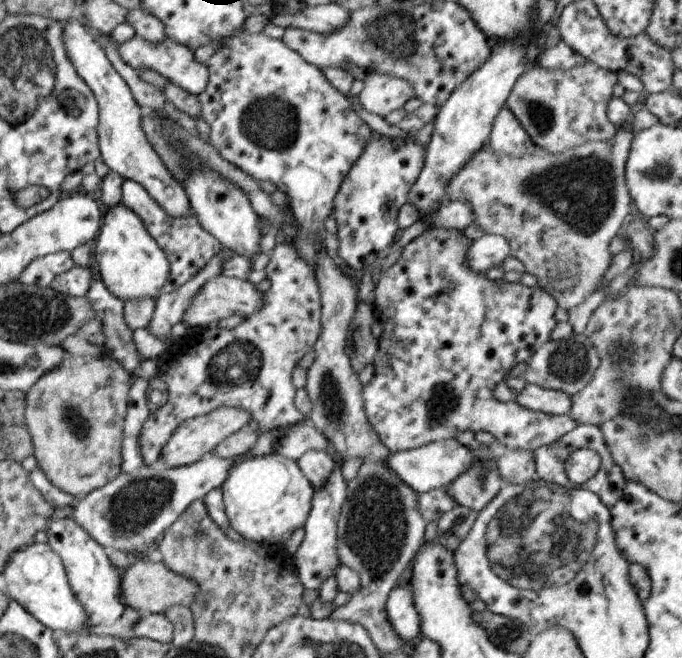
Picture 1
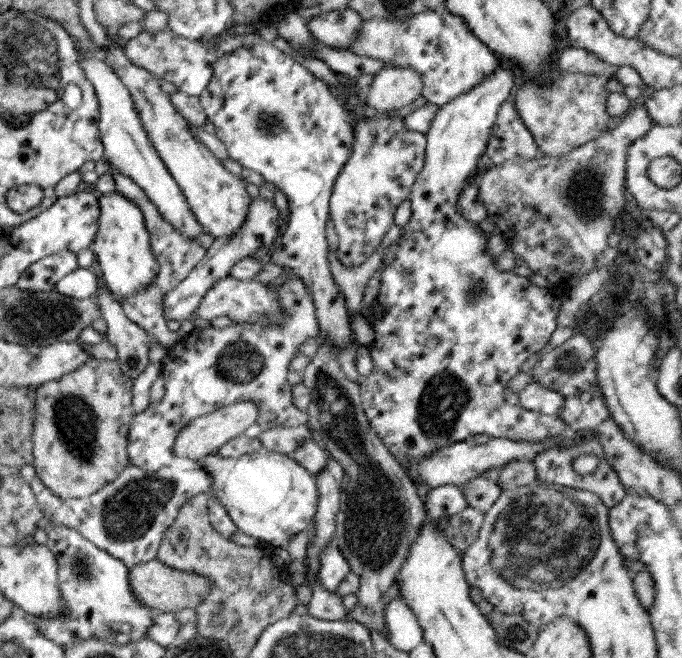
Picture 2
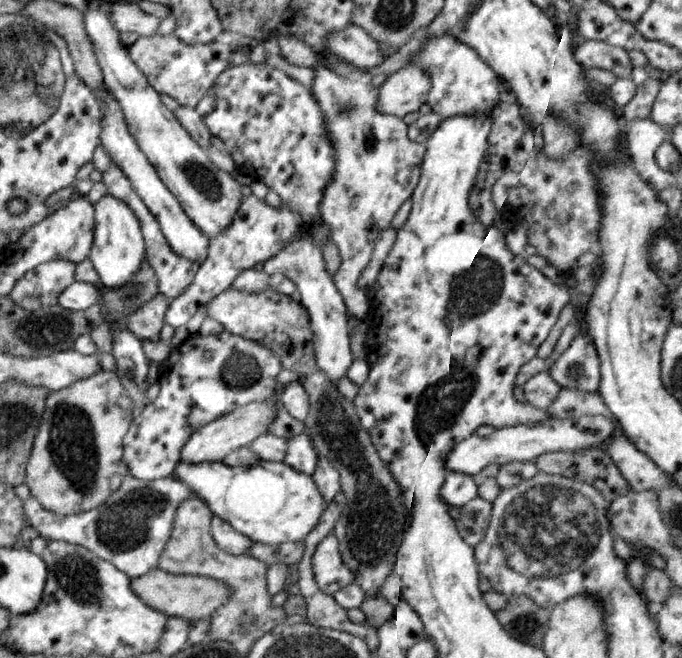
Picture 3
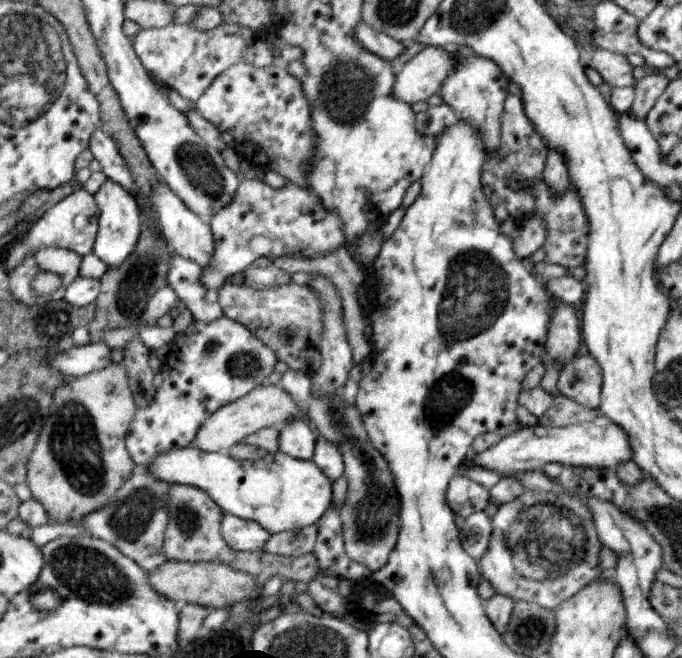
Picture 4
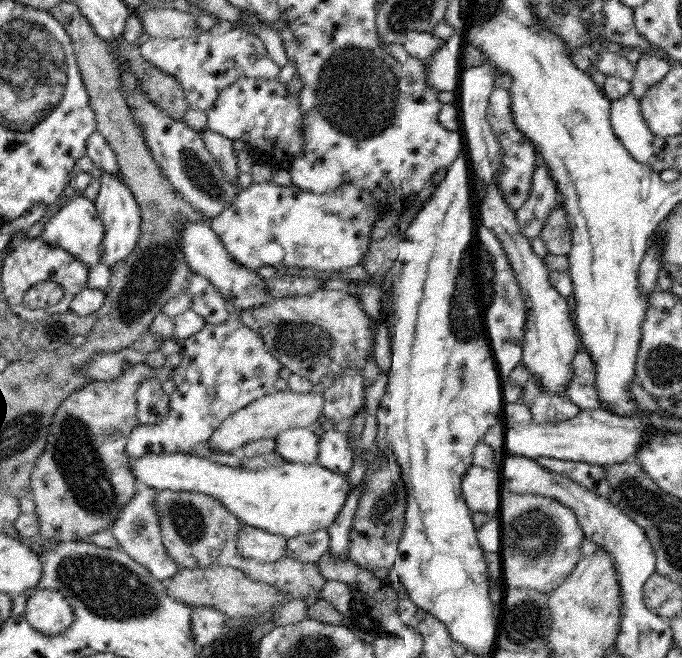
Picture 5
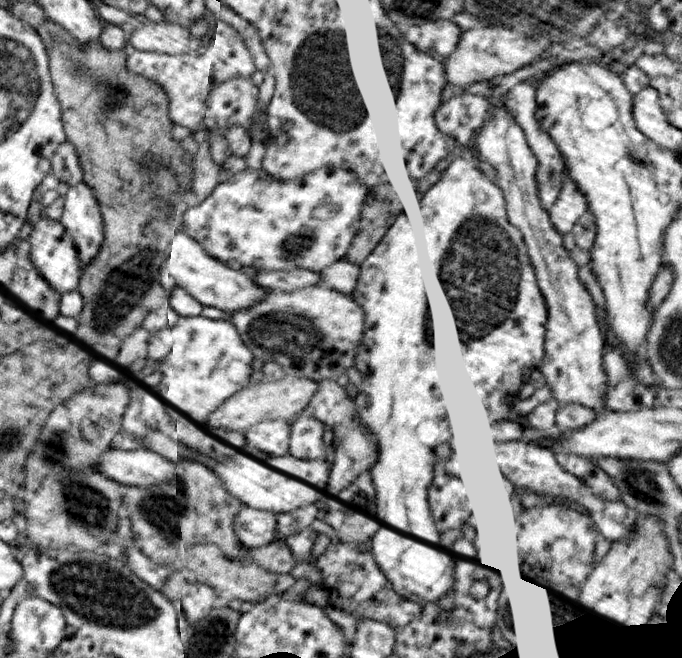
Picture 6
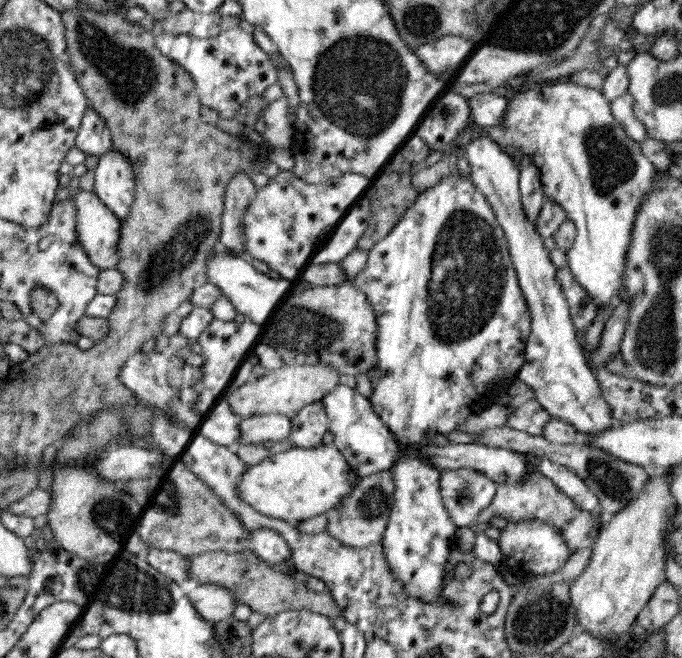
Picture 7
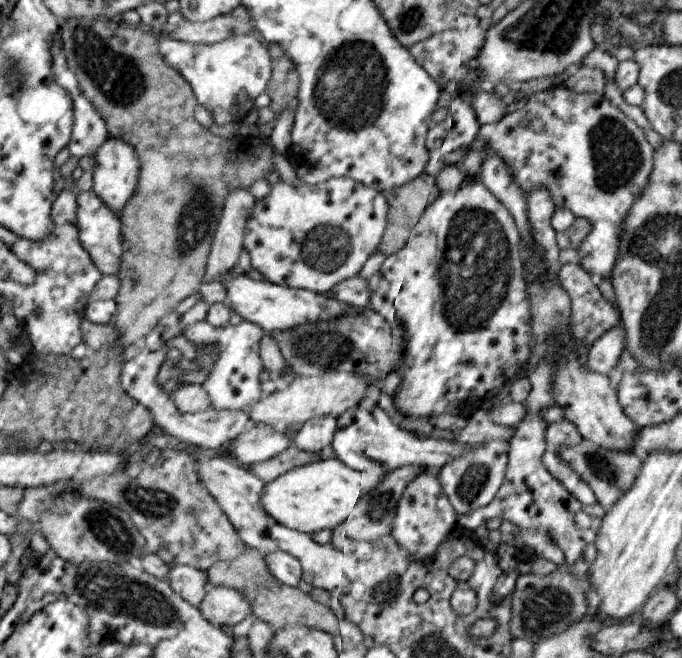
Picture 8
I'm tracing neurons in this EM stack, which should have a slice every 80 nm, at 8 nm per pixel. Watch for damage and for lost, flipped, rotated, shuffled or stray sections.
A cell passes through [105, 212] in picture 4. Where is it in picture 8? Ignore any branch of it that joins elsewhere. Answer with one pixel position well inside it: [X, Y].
[116, 172]

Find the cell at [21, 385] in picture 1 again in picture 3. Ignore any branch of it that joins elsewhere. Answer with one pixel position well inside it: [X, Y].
[60, 370]

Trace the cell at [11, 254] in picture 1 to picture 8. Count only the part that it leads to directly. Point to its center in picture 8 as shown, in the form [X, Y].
[101, 231]

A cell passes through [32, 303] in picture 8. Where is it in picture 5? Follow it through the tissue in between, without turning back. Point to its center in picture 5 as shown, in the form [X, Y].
[28, 261]

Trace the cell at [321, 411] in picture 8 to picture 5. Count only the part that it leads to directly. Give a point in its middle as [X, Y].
[265, 419]

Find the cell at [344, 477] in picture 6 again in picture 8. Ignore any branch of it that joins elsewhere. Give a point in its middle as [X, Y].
[361, 443]

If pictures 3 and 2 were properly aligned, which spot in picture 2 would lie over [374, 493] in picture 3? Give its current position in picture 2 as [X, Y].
[376, 484]

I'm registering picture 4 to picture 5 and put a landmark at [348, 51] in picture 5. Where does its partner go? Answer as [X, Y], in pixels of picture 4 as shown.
[339, 44]

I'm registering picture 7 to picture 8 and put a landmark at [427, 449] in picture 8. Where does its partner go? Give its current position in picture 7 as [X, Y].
[419, 452]

